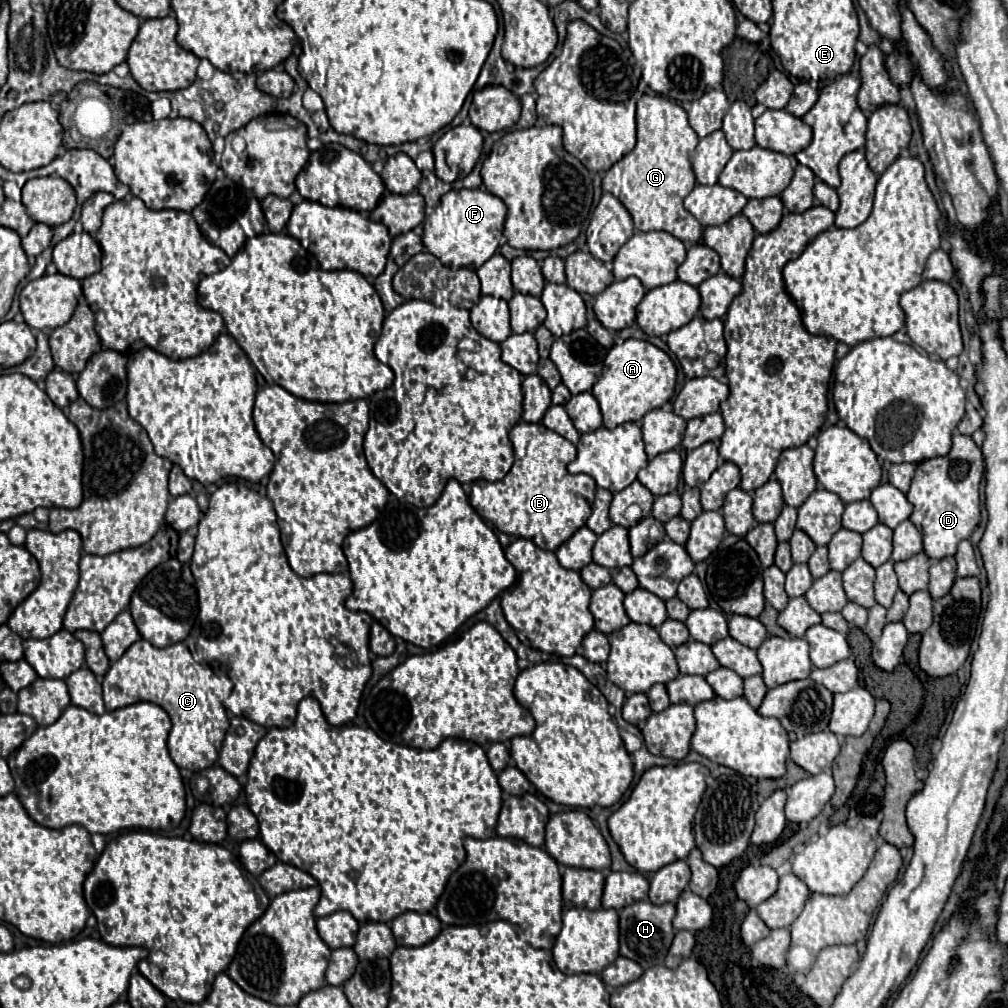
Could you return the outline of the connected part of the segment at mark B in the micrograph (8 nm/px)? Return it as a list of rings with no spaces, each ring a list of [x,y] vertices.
[[[518,423],[510,431],[510,441],[514,445],[514,465],[508,471],[508,475],[502,481],[474,481],[472,491],[470,491],[470,505],[474,511],[484,521],[490,521],[498,531],[514,535],[514,537],[524,537],[534,541],[538,547],[556,551],[570,535],[574,535],[580,527],[586,525],[592,503],[594,503],[594,493],[596,493],[596,483],[590,475],[570,475],[566,465],[576,457],[576,447],[564,439],[562,435],[546,429],[542,423]]]

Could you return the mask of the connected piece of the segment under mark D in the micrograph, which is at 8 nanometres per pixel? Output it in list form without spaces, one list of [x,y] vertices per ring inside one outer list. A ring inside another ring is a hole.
[[[954,433],[952,451],[944,457],[922,461],[916,467],[916,475],[906,493],[914,505],[910,521],[920,529],[924,539],[924,551],[932,561],[940,561],[956,553],[962,539],[968,539],[974,527],[980,523],[980,481],[984,475],[984,457],[972,437]]]

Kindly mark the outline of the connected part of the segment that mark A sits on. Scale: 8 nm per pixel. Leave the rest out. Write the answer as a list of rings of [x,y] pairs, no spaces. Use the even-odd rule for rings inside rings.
[[[626,339],[622,345],[614,345],[606,359],[604,371],[596,381],[592,395],[598,399],[604,427],[614,429],[626,421],[640,421],[648,411],[662,407],[672,399],[676,387],[676,365],[656,345],[640,339]]]

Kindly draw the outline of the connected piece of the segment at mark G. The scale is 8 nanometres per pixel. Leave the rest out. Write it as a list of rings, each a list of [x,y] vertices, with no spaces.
[[[642,95],[636,109],[636,127],[638,143],[606,171],[602,189],[612,193],[628,209],[636,230],[668,231],[682,241],[696,243],[702,227],[682,205],[684,197],[696,185],[690,153],[698,145],[698,135],[690,127],[686,111],[668,97]]]

